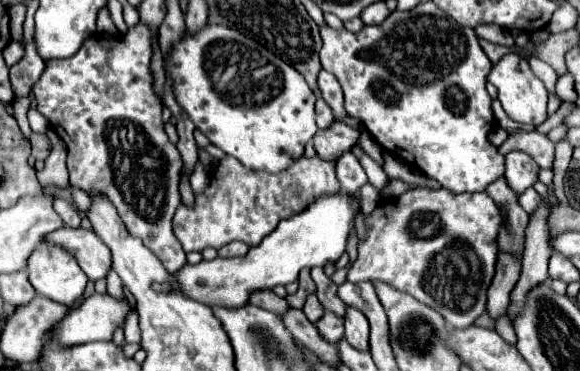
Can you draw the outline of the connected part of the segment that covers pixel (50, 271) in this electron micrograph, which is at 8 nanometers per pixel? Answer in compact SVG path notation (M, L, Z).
M43 243L31 253L27 267L29 281L39 295L61 305L73 305L83 297L87 275L65 249Z

